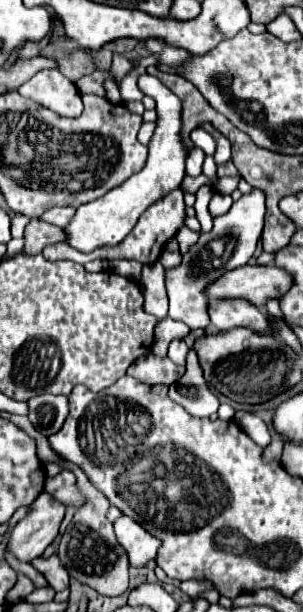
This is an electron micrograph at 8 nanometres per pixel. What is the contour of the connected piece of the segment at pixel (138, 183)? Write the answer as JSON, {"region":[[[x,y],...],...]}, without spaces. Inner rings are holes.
{"region":[[[148,73],[138,77],[138,87],[144,95],[156,101],[156,113],[158,113],[156,131],[152,135],[152,141],[148,143],[148,161],[144,169],[132,175],[124,185],[76,209],[74,217],[64,227],[64,233],[66,233],[66,243],[82,253],[94,251],[96,247],[102,245],[118,245],[134,229],[138,217],[150,207],[150,203],[162,199],[168,191],[178,189],[186,175],[186,157],[190,151],[182,141],[182,101],[166,85],[162,85],[160,79]]]}

